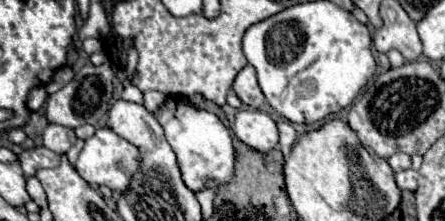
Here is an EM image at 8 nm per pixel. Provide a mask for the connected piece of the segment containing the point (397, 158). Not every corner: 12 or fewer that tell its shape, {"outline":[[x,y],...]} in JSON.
{"outline":[[407,153],[387,157],[393,171],[409,169],[411,157]]}

